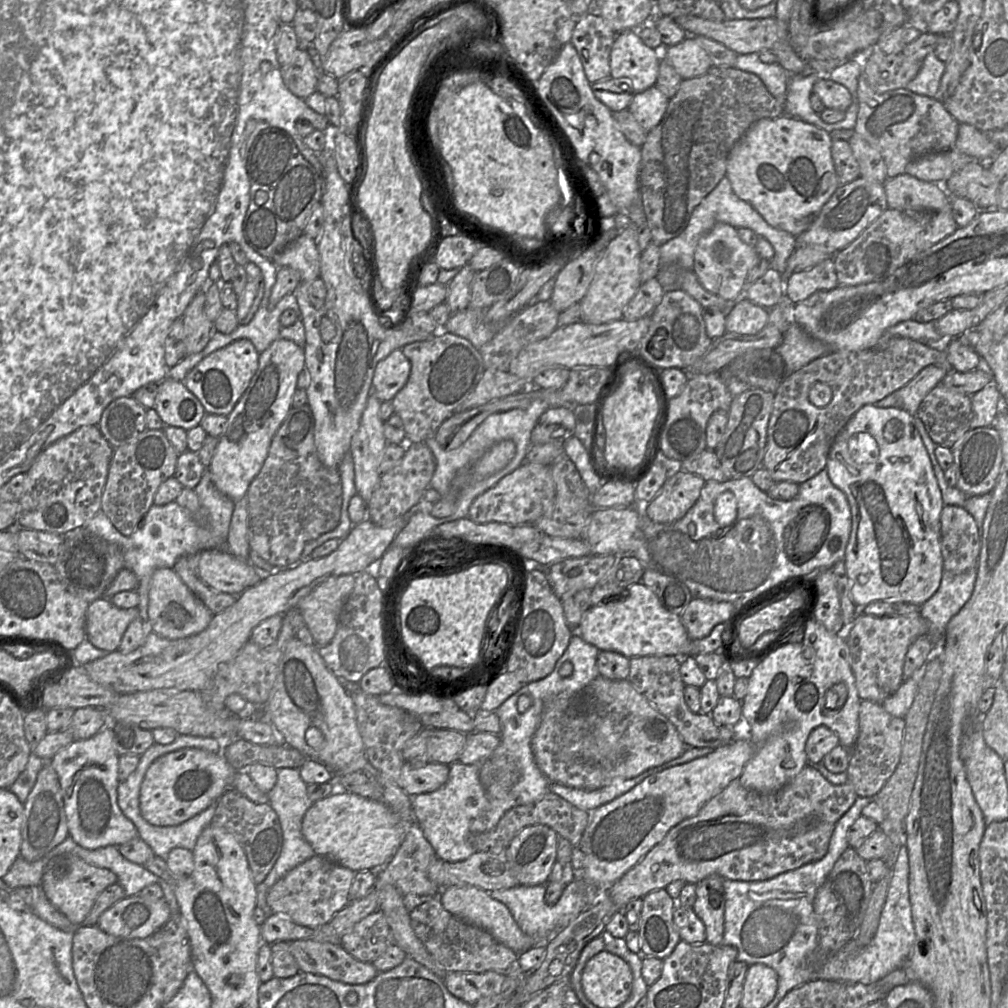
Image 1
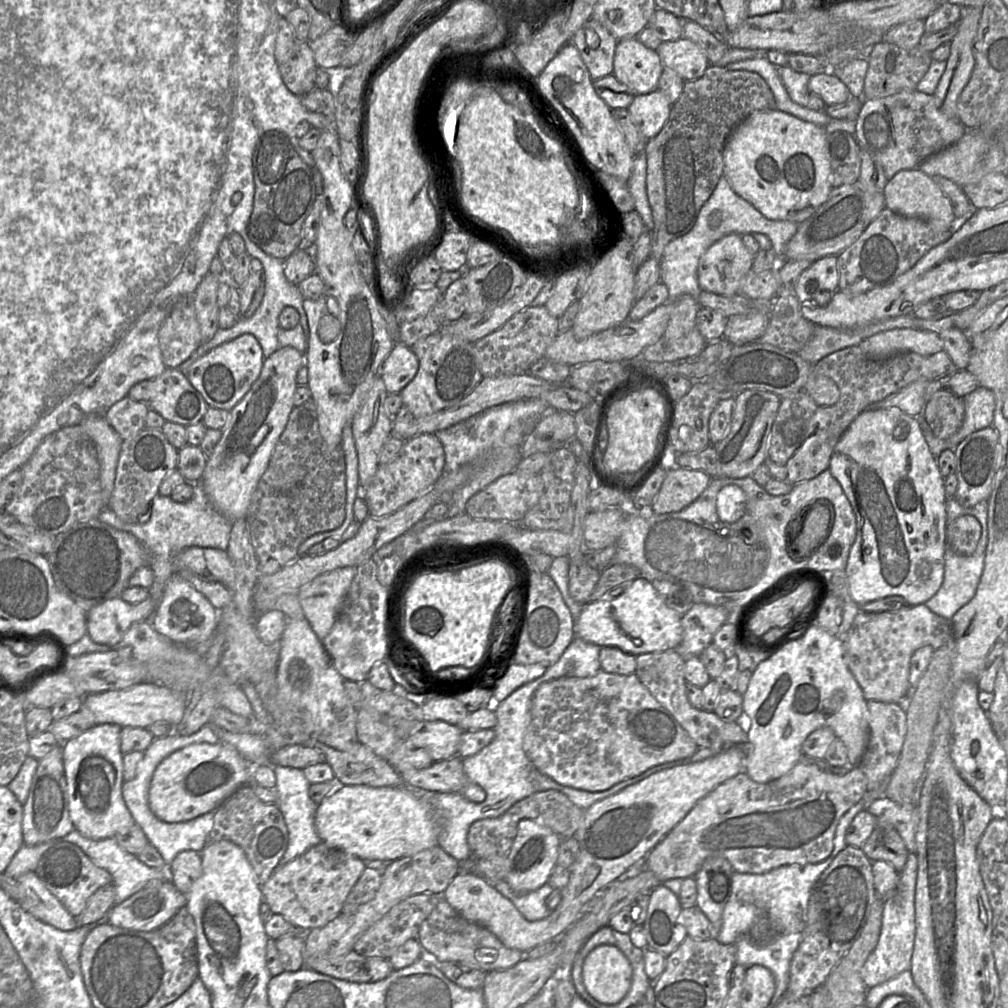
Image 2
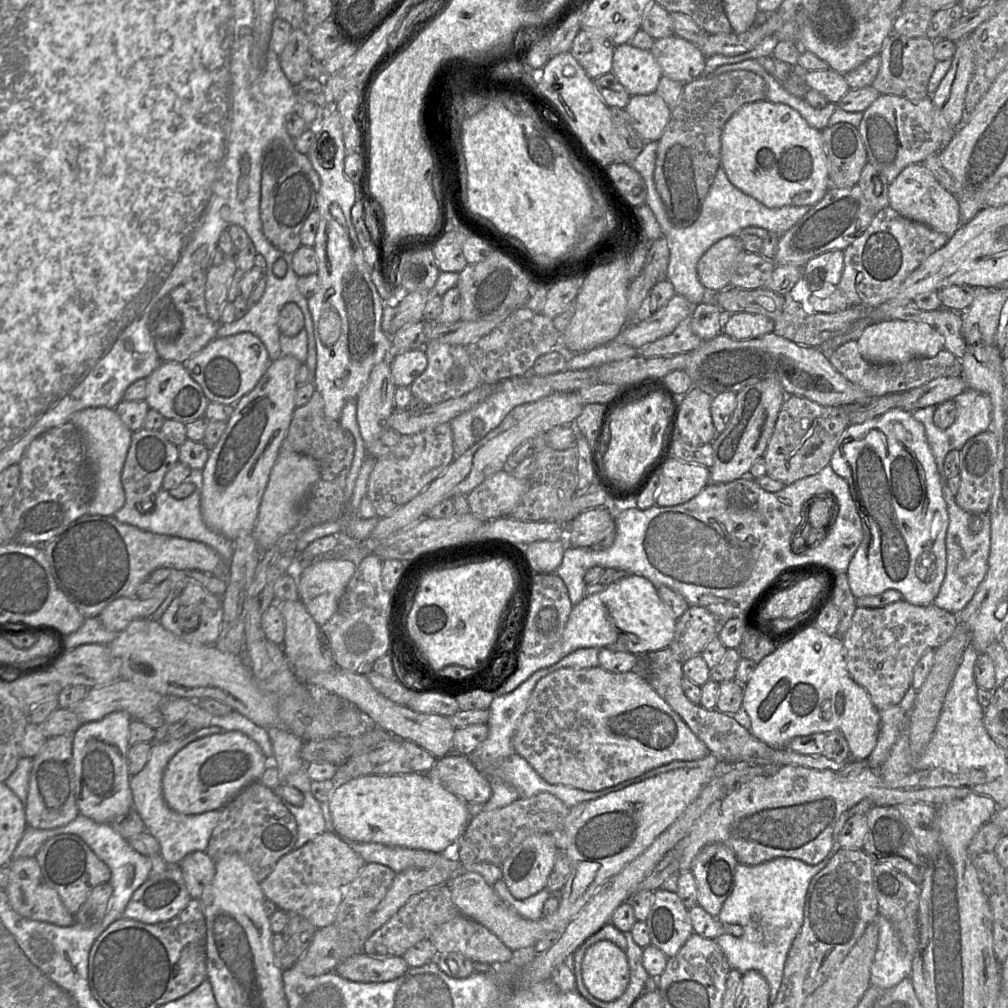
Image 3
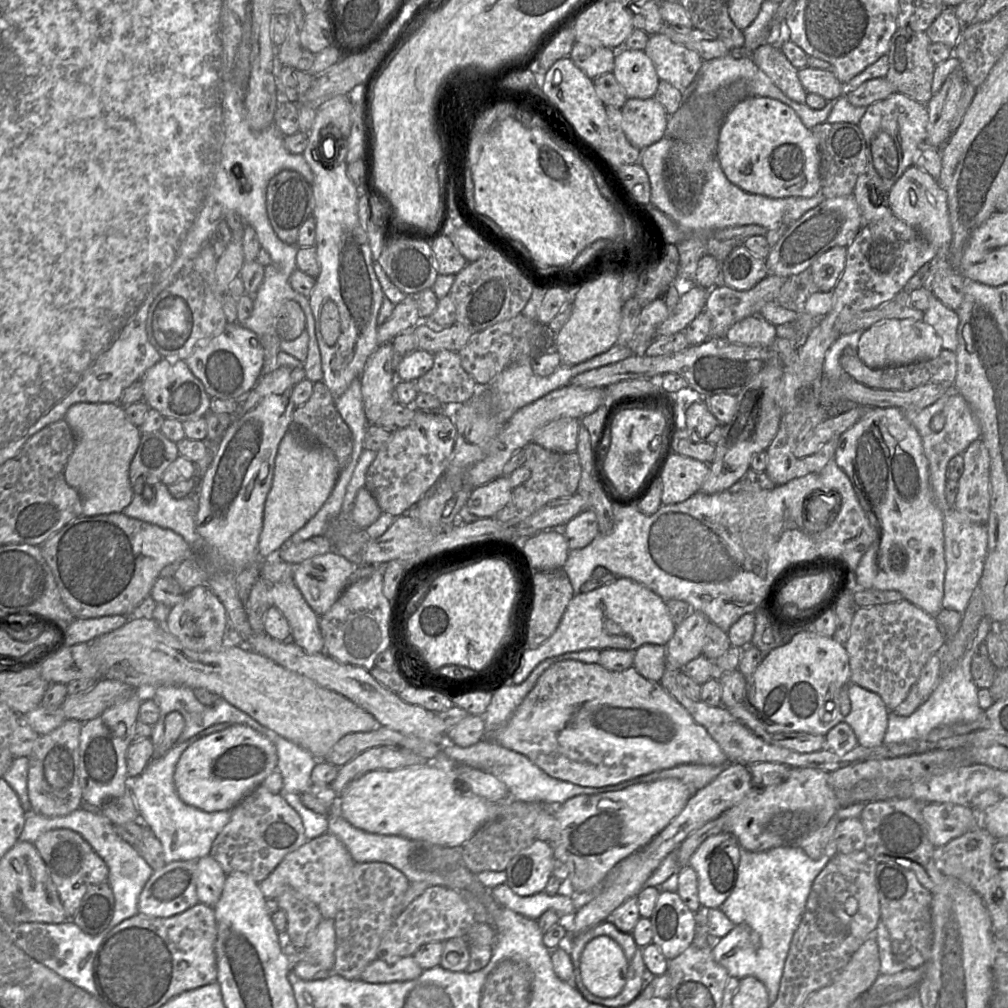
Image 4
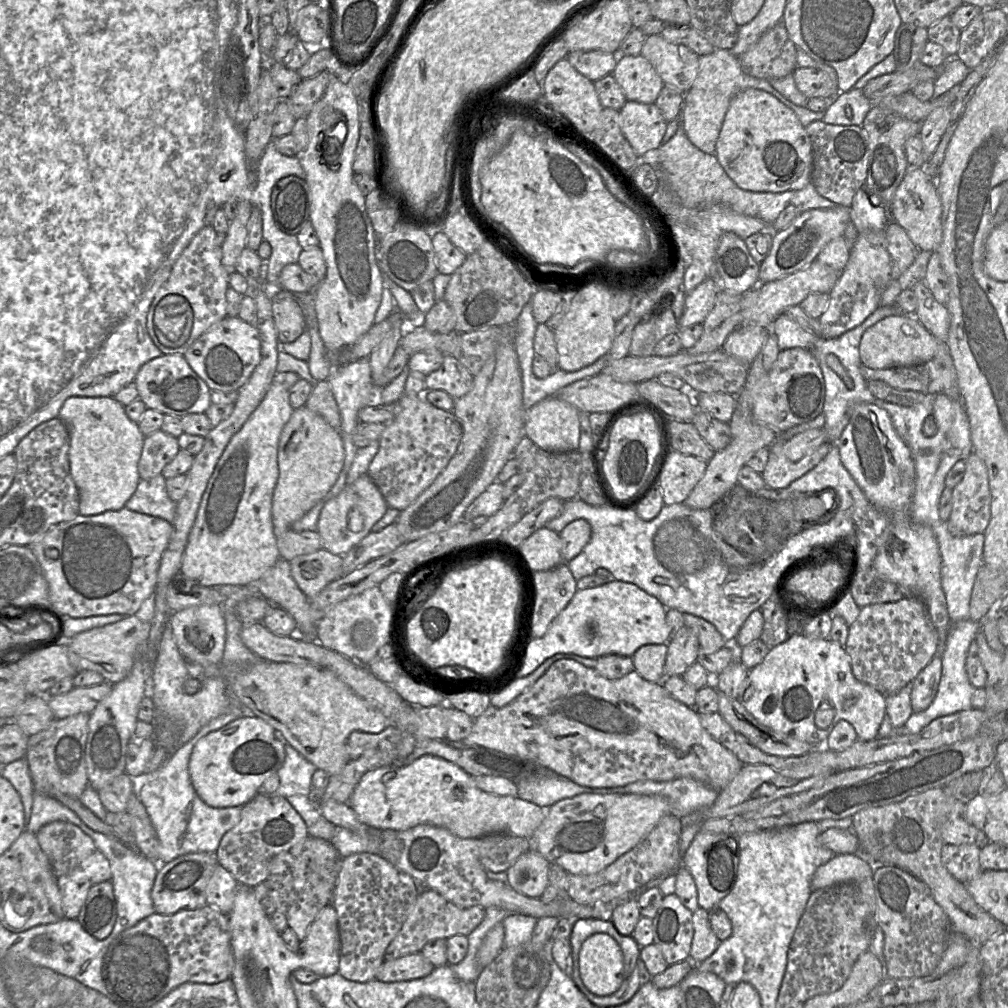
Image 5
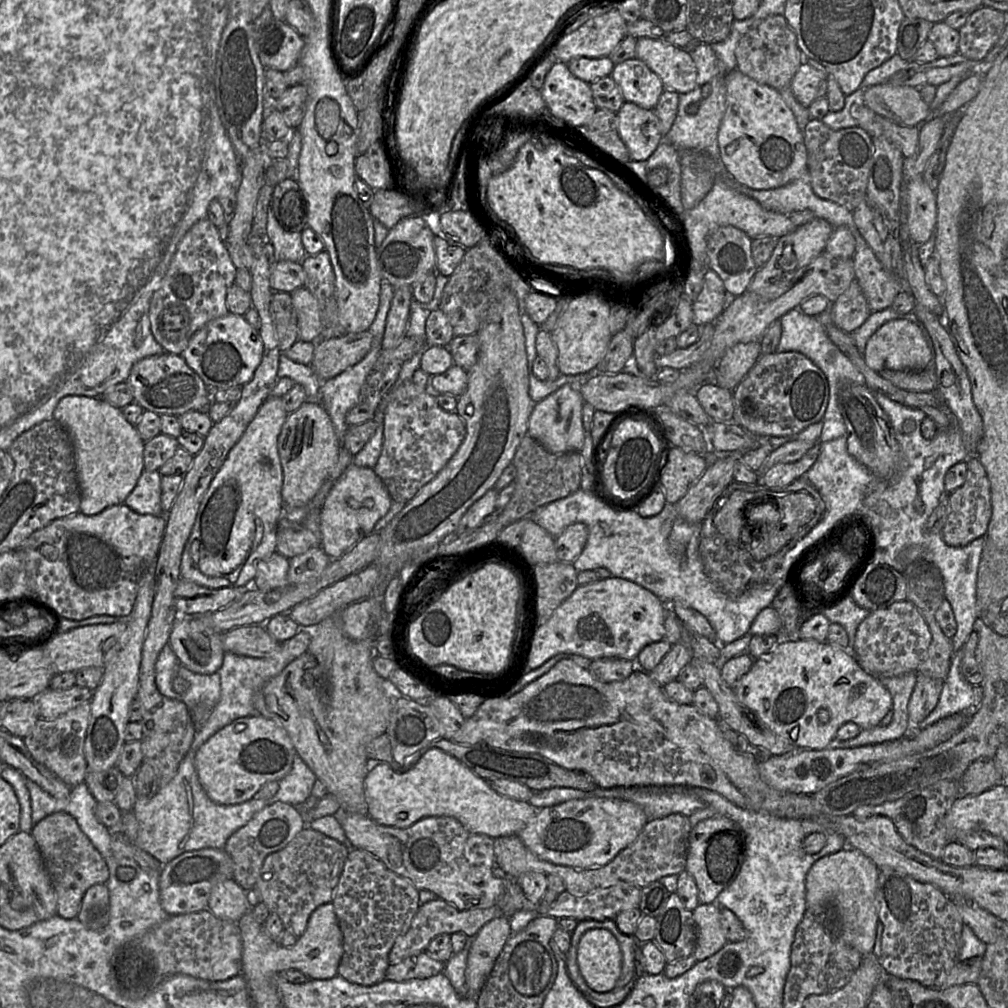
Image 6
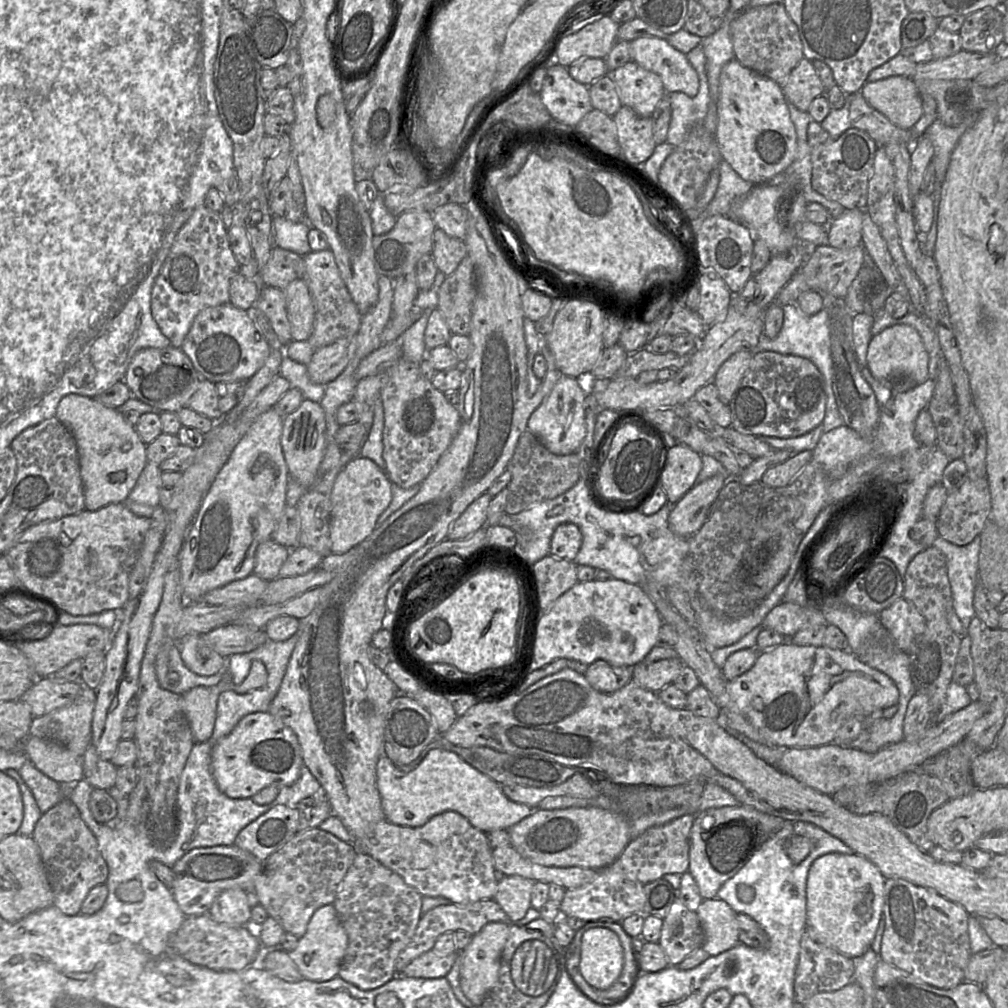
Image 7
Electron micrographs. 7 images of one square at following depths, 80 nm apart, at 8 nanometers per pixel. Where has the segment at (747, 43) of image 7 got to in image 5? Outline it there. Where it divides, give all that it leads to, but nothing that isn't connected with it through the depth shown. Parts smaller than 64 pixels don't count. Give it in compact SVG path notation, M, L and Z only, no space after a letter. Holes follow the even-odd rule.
M780 22L767 30L738 58L746 73L769 80L793 73L797 67L797 51L797 46Z

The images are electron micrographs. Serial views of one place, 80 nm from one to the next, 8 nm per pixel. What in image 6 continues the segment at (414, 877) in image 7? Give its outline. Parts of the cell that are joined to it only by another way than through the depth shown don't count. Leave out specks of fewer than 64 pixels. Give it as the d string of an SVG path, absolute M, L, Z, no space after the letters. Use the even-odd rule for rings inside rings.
M340 809L333 814L343 828L350 847L365 850L394 873L408 879L417 890L429 890L459 910L498 905L507 878L494 876L494 839L469 832L448 816L423 818L410 827L395 828L377 823L368 815Z

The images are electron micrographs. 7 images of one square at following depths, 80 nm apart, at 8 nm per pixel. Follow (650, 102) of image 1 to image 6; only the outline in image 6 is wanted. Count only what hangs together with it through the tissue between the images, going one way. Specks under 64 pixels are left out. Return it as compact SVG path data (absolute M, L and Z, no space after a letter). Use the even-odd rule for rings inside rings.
M624 101L616 115L617 131L628 150L630 159L632 161L646 161L663 138L660 132L660 121L654 109L644 109L634 103Z

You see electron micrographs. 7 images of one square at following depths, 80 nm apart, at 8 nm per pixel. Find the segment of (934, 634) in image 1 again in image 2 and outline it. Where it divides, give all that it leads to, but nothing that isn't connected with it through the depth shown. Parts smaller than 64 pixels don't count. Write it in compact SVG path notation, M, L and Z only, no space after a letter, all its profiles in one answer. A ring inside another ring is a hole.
M988 519L976 550L971 555L959 555L947 545L943 583L938 592L924 604L935 614L950 620L974 596L985 563L988 543Z

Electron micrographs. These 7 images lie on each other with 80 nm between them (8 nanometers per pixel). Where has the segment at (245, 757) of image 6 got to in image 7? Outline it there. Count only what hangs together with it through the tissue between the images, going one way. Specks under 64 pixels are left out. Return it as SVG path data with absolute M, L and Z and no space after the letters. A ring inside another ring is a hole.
M268 711L243 717L227 736L216 742L211 752L215 781L221 792L234 799L251 798L270 785L291 785L299 778L302 765L295 733Z

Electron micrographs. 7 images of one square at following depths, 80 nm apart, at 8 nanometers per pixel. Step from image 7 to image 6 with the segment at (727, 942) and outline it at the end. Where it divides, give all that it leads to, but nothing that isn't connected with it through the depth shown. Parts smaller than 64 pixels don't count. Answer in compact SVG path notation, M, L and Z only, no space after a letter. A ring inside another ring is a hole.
M716 902L699 903L692 914L697 928L693 956L701 961L718 952L728 941L720 924L720 906Z

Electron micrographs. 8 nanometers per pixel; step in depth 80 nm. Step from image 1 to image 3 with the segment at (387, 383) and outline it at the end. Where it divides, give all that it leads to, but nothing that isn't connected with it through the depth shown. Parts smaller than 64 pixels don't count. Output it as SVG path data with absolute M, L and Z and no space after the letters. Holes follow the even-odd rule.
M414 349L389 358L390 371L396 387L410 387L427 367L424 349Z

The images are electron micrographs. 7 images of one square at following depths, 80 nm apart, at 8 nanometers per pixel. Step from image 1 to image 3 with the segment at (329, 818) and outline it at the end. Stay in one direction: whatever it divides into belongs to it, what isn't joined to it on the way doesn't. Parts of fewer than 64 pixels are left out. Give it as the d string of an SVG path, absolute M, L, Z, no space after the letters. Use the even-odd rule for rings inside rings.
M408 773L394 775L371 774L350 779L334 790L333 795L325 806L332 822L332 831L348 842L380 843L387 846L406 847L434 853L442 853L445 850L452 851L471 820L470 805L459 796L452 793L442 784L433 781L427 773Z

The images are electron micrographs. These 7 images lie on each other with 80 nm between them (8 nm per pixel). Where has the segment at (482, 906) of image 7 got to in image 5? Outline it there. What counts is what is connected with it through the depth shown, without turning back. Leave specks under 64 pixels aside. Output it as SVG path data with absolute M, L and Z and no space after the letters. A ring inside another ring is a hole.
M427 889L418 894L415 904L410 911L402 928L385 950L384 961L395 959L420 952L430 941L435 939L448 939L454 935L468 935L481 923L485 916L485 908L471 906L460 908L445 899L433 889Z

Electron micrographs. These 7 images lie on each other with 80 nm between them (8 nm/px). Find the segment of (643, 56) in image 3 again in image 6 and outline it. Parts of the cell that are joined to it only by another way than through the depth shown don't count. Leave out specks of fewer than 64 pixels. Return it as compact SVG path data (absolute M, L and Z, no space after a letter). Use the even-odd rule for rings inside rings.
M638 58L614 65L611 77L626 102L654 109L665 86L659 76Z

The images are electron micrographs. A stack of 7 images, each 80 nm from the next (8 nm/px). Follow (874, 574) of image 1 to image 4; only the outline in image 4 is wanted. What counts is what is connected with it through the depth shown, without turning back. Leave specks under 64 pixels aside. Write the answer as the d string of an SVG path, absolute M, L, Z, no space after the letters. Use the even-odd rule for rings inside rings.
M870 407L867 413L859 421L841 434L834 459L837 462L837 465L850 478L862 508L864 509L871 524L874 525L878 531L877 539L863 555L855 570L853 576L853 587L899 591L903 595L904 599L910 601L936 618L943 609L942 601L944 596L944 579L946 572L943 531L944 521L943 512L936 504L931 490L929 461L924 453L922 438L919 432L905 417L902 409L897 407Z

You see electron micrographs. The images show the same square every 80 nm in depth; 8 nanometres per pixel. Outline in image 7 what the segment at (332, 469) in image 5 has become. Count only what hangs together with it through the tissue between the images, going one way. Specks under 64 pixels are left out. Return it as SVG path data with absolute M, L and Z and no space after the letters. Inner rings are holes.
M304 399L299 407L283 419L281 447L289 477L308 488L317 480L326 446L326 419L320 403Z

